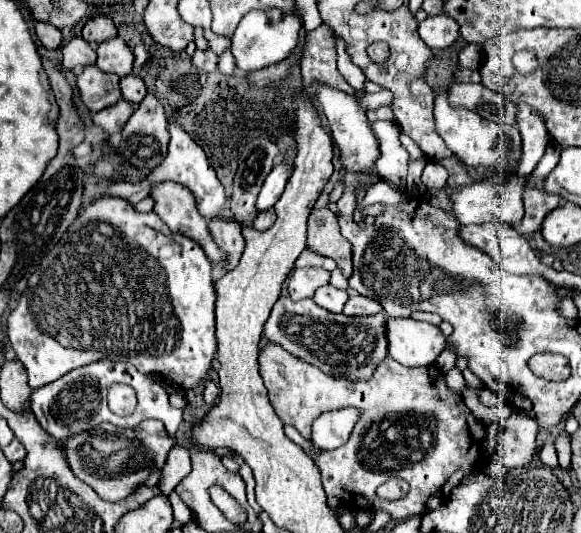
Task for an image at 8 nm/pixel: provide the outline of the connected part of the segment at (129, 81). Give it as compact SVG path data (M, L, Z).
M127 75L127 77L121 79L121 93L123 93L125 101L129 101L133 105L139 105L143 101L143 97L147 95L147 87L139 77Z

